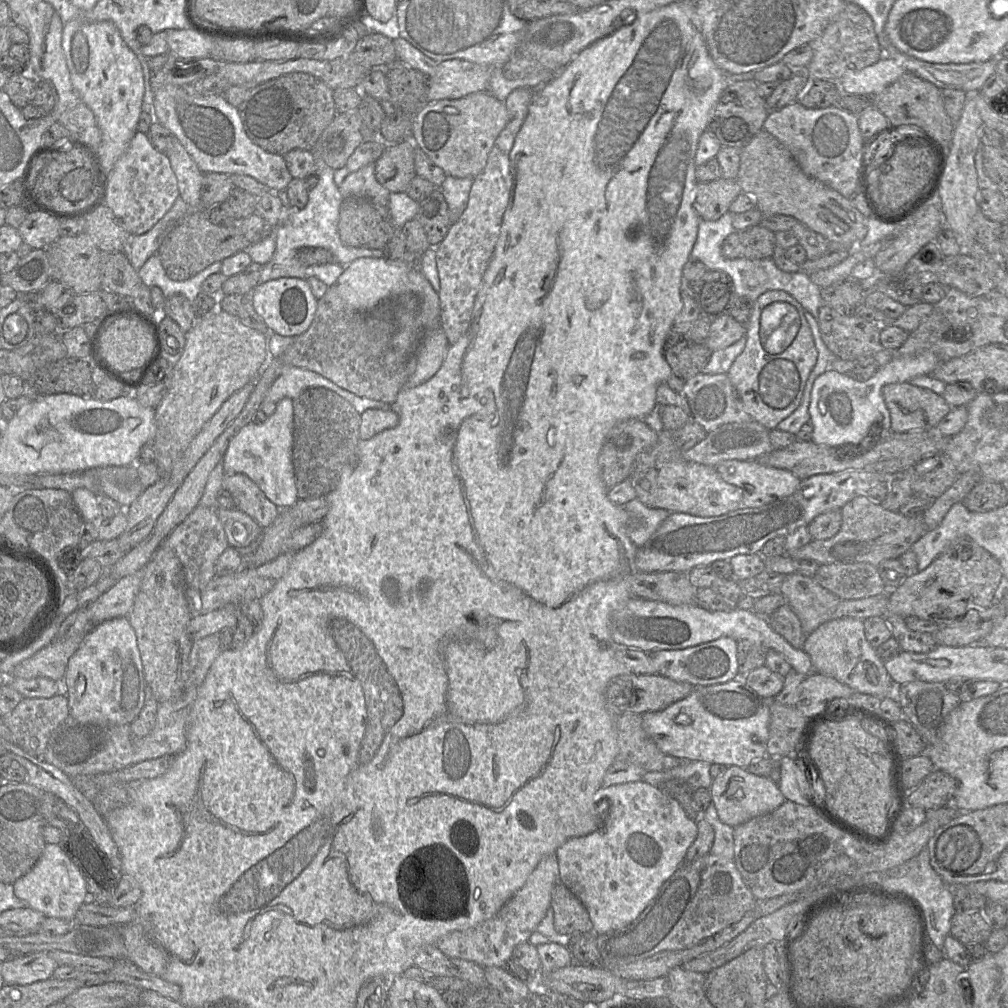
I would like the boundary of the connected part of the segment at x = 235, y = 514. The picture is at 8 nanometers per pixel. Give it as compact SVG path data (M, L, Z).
M218 507L217 515L222 523L229 545L234 548L250 545L260 539L264 532L264 528L239 509Z

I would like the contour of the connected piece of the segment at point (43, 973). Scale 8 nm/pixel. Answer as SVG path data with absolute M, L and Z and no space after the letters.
M46 952L10 957L2 962L2 977L6 985L29 985L52 977L58 963Z

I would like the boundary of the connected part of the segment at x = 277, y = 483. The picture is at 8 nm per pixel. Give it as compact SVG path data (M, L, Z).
M285 397L264 422L256 424L251 421L230 440L222 458L225 474L245 474L280 509L292 507L298 500L292 462L293 428L293 400Z

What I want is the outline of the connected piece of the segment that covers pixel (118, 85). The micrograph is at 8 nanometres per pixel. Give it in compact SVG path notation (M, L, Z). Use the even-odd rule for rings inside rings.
M71 20L65 23L63 26L63 34L62 34L62 48L63 48L65 57L66 57L68 69L70 71L72 85L75 91L77 92L78 96L80 97L81 102L85 103L94 113L97 125L102 134L102 140L101 140L100 145L98 147L94 147L94 146L92 147L98 154L100 162L101 162L101 166L102 166L102 176L103 176L103 181L105 184L105 199L104 199L103 205L106 205L108 174L113 169L114 164L119 159L119 157L128 148L132 138L134 137L135 133L137 132L137 124L138 124L140 115L142 113L142 103L143 103L143 97L145 93L145 83L144 83L144 74L143 74L142 66L141 66L140 60L137 57L137 55L124 42L118 28L110 21L84 22L84 21Z

